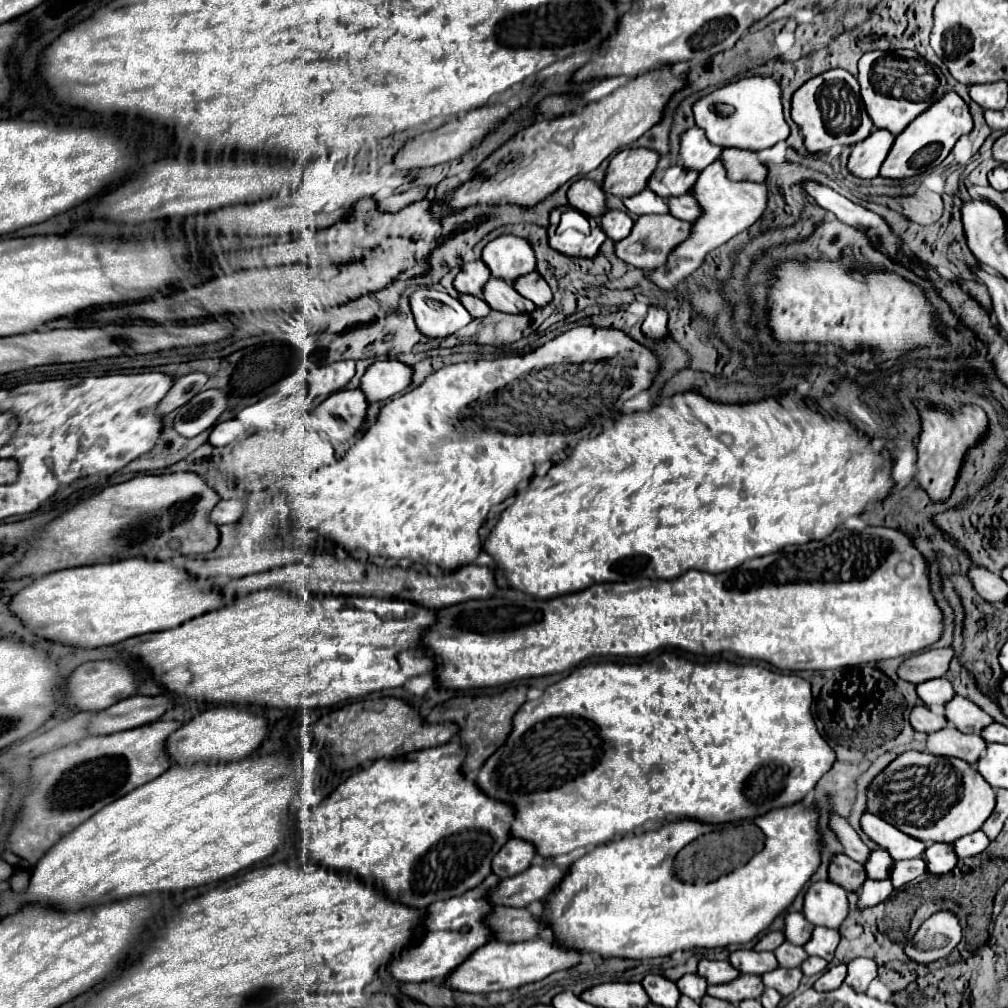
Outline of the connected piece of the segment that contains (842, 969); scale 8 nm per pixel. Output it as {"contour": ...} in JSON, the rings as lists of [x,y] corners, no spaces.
{"contour":[[[846,965],[830,967],[830,969],[826,969],[826,971],[820,975],[820,979],[814,983],[814,987],[816,987],[818,991],[832,991],[832,989],[838,989],[838,987],[844,983],[846,973],[848,973]]]}

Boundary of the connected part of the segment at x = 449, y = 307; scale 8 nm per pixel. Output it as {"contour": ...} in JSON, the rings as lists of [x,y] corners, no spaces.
{"contour":[[[418,287],[410,297],[410,307],[420,333],[436,339],[448,337],[472,321],[458,299],[430,287]]]}

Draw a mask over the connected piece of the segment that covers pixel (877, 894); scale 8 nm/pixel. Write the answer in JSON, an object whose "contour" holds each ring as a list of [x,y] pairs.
{"contour":[[[866,879],[866,883],[862,885],[862,891],[858,893],[858,907],[868,907],[868,905],[878,905],[882,901],[886,901],[892,895],[894,887],[890,879]]]}

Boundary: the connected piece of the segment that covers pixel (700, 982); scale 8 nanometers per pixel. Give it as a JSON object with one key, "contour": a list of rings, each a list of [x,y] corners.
{"contour":[[[684,975],[682,979],[676,981],[676,985],[678,985],[680,993],[696,999],[698,1003],[706,995],[706,987],[708,987],[708,983],[706,983],[706,979],[702,975]]]}

